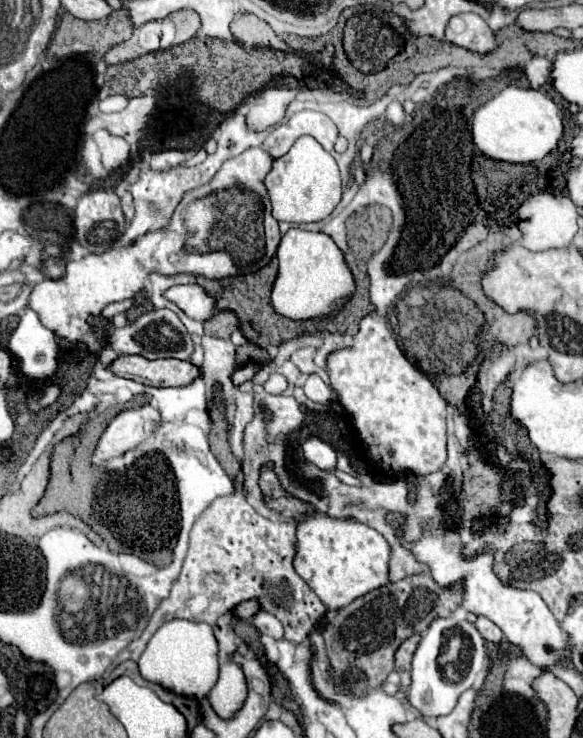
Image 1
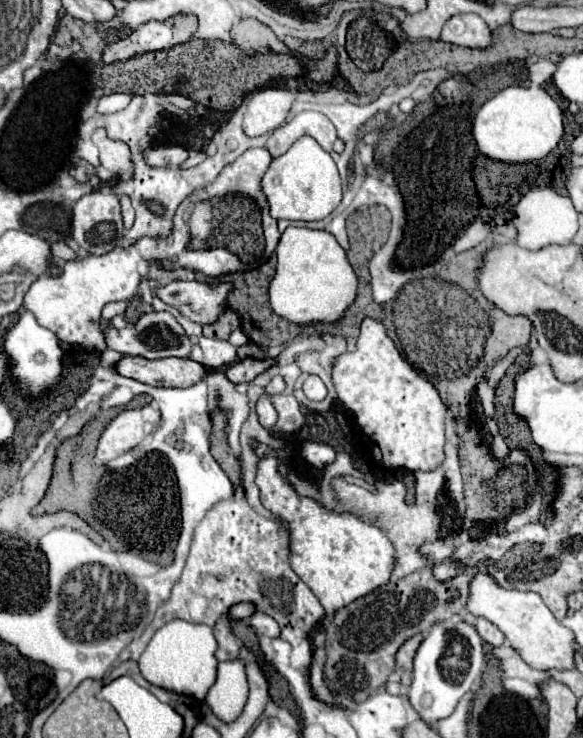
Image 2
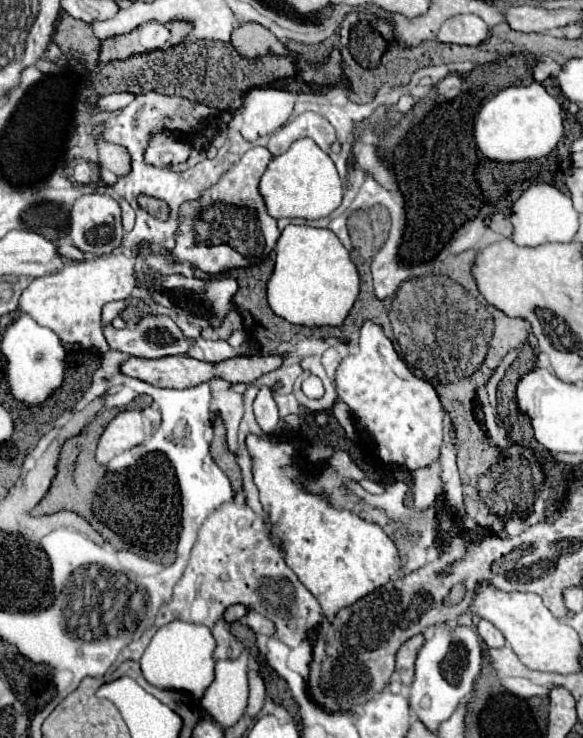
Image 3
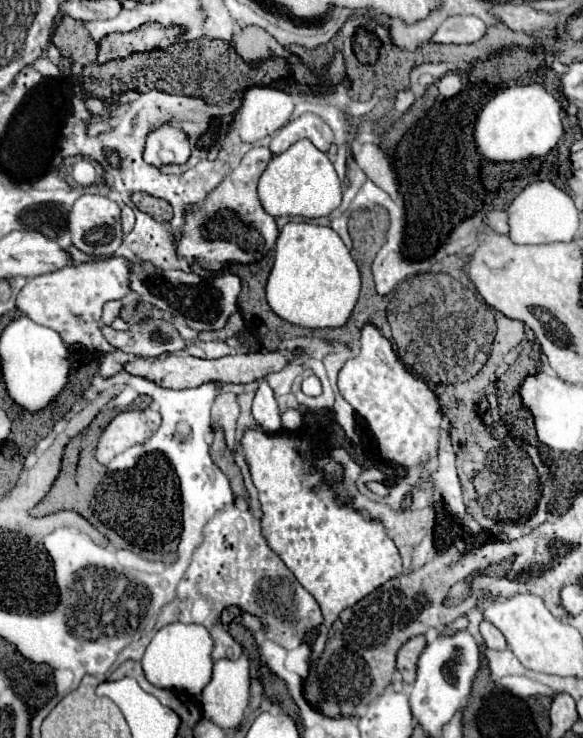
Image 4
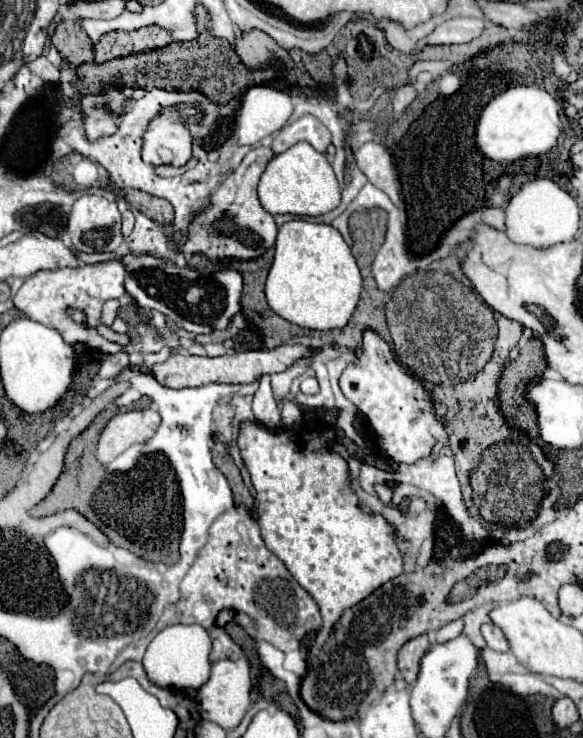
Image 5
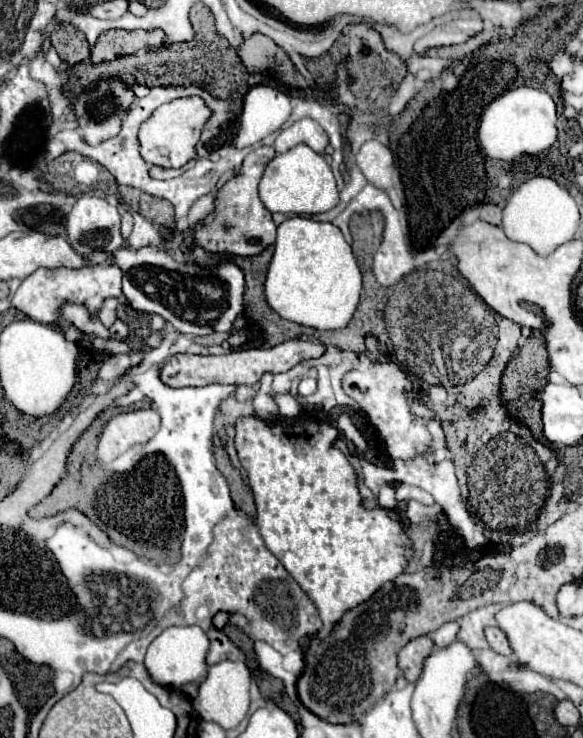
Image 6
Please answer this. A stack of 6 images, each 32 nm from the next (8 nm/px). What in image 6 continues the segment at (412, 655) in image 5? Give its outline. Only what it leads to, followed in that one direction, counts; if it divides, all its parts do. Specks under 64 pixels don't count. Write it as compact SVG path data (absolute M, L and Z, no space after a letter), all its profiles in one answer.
M418 636L410 640L400 652L398 652L398 666L404 672L404 678L408 682L416 682L422 672L422 660L432 652L434 642L428 636Z

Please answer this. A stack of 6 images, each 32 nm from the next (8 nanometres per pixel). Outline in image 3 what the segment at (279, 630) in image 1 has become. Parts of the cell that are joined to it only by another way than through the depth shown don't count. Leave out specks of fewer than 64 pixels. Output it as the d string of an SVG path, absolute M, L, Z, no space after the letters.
M249 612L248 616L246 616L246 624L256 634L264 634L264 636L272 636L274 634L274 622L270 622L268 618L262 618L262 614Z

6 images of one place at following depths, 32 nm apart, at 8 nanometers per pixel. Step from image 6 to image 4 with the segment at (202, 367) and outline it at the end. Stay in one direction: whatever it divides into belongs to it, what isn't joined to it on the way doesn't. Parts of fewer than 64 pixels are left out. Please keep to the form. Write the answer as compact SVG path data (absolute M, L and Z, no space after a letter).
M276 350L276 352L250 352L250 354L236 354L224 356L220 360L202 360L190 354L170 354L164 360L144 360L136 358L124 364L124 370L132 376L142 376L162 388L194 388L206 382L230 382L230 384L248 384L264 378L270 372L282 370L288 360L298 354L294 350Z

